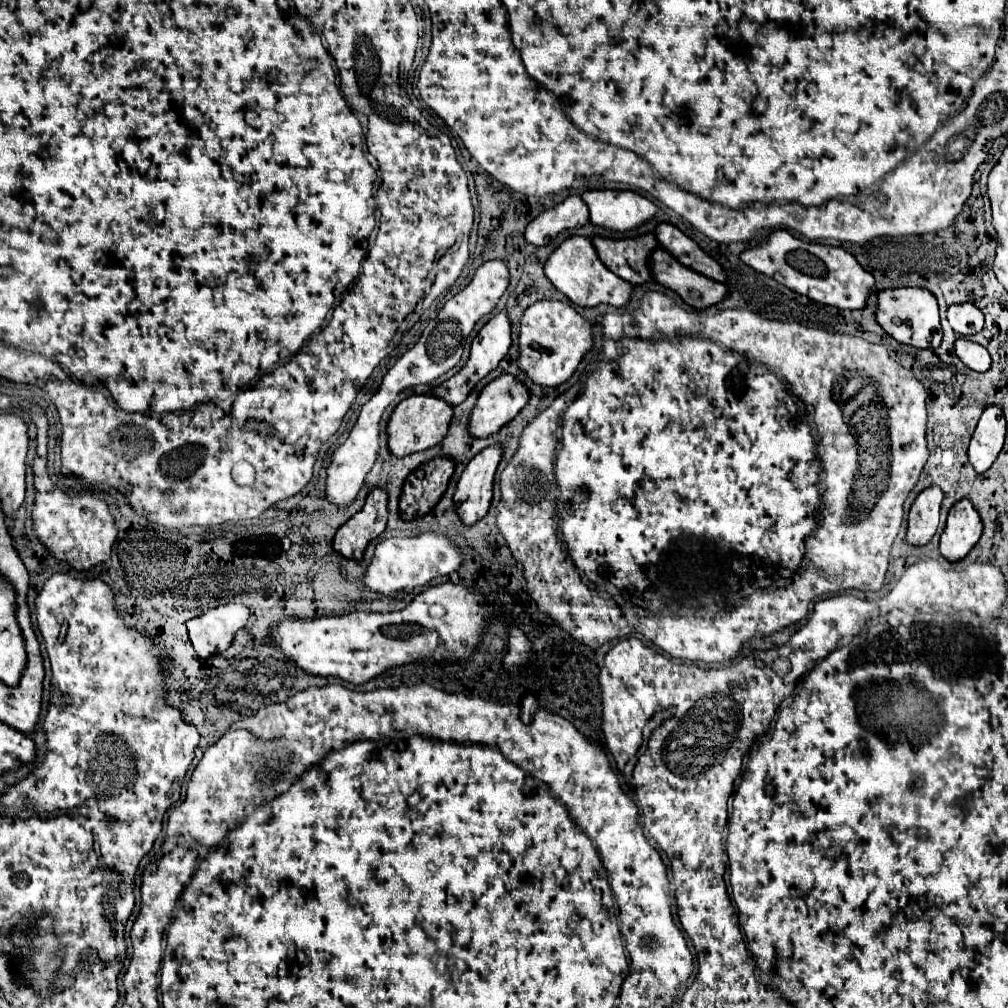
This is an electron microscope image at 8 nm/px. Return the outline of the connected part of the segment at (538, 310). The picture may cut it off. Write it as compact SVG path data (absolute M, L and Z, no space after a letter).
M546 299L536 301L524 311L520 319L518 347L518 367L526 373L526 377L542 387L556 387L576 371L582 357L590 351L592 327L568 303Z

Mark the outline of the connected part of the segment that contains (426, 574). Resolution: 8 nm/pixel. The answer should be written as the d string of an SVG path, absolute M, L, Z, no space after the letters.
M422 533L416 537L386 539L376 545L374 557L362 577L366 589L394 599L406 597L412 589L426 585L438 575L450 575L462 565L460 549L440 533Z

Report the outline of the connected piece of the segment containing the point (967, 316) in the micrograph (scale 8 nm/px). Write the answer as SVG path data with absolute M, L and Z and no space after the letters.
M960 303L948 307L950 327L960 335L974 335L984 329L984 315L974 303Z

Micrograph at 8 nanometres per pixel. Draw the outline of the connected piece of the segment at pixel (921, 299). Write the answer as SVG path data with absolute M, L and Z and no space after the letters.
M898 287L898 289L878 291L876 321L898 343L906 343L918 349L928 349L928 347L936 349L942 341L936 297L928 289L922 289L922 287Z

